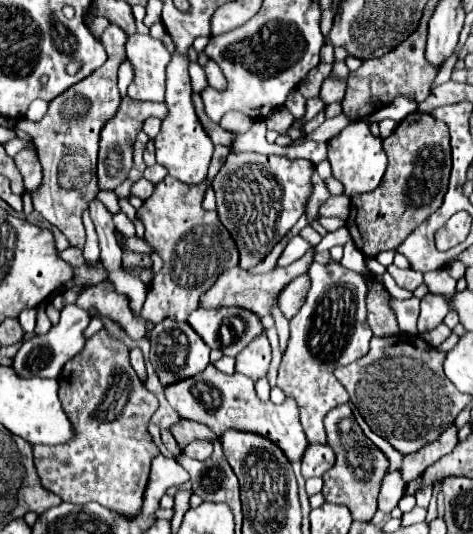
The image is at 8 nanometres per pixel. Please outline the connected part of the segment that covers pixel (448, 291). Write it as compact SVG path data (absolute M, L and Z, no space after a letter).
M446 269L424 273L424 283L430 292L443 295L450 300L456 292L456 280L448 274Z

